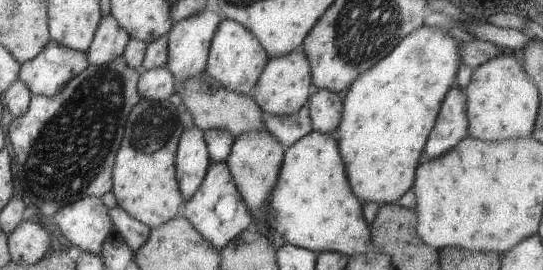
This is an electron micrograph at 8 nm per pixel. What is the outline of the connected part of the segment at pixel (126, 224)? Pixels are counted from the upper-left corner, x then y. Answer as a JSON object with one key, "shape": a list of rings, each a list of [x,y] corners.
{"shape":[[[118,206],[108,209],[107,214],[112,222],[112,229],[123,237],[133,252],[146,243],[150,228],[145,223],[134,219]]]}

